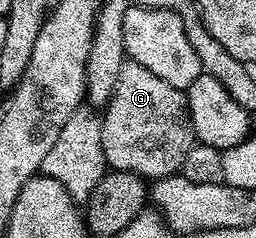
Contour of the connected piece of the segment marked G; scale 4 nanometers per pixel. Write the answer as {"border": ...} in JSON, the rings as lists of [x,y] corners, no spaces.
{"border":[[[126,61],[120,69],[119,80],[115,83],[109,103],[104,107],[104,113],[106,115],[101,116],[100,141],[107,168],[116,171],[131,171],[150,181],[160,179],[163,175],[173,175],[181,168],[184,157],[188,157],[188,149],[196,142],[185,90],[168,85],[168,81],[156,77],[156,73],[133,61]]]}

